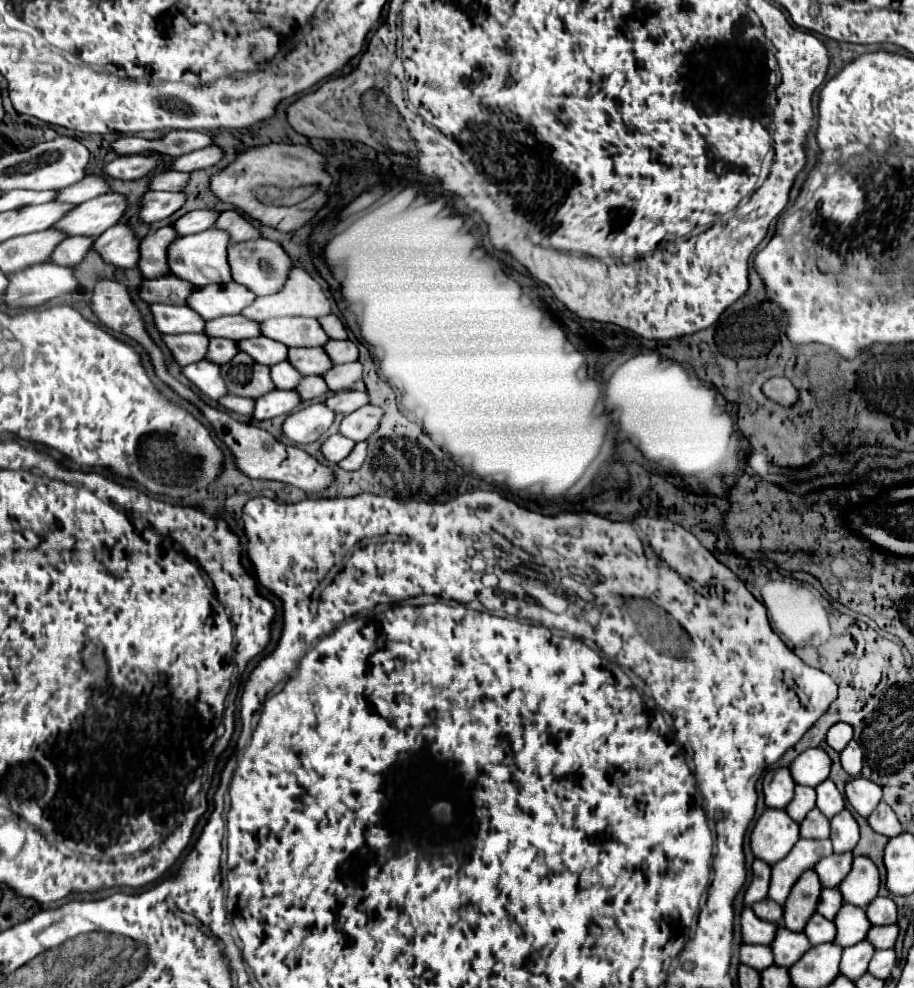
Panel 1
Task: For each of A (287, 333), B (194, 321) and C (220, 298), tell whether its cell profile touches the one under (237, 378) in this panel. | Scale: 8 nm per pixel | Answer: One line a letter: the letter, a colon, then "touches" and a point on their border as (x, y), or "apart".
A: apart
B: apart
C: apart

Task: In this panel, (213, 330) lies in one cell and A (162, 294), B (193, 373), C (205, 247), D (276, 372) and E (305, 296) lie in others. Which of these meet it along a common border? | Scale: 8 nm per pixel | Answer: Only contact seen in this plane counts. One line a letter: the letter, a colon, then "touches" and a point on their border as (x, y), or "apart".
A: apart
B: apart
C: apart
D: apart
E: touches (249, 318)

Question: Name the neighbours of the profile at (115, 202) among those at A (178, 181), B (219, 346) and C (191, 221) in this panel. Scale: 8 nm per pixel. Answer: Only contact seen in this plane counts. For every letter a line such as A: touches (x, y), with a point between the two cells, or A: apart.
A: apart
B: apart
C: apart

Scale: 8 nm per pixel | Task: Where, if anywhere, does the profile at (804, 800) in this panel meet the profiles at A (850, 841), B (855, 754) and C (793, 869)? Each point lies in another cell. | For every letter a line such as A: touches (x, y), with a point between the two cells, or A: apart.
A: apart
B: apart
C: apart

